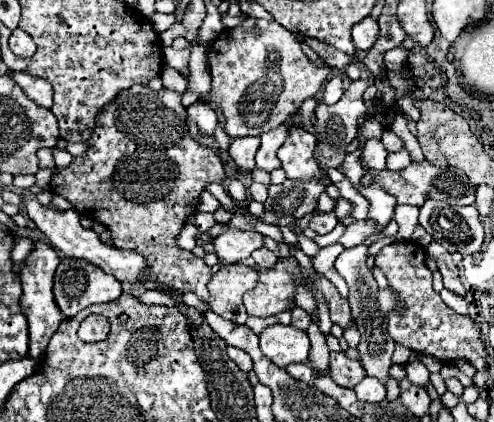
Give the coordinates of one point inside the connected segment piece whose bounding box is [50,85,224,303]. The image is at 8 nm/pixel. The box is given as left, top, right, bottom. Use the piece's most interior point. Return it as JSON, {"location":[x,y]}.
{"location":[142,176]}

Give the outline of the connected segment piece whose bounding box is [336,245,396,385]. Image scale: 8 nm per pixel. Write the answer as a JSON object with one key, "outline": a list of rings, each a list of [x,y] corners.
{"outline":[[[358,245],[352,249],[346,249],[338,259],[336,259],[336,271],[346,279],[348,287],[350,287],[350,307],[352,307],[352,315],[356,317],[356,325],[360,331],[360,361],[362,367],[366,369],[366,375],[380,379],[380,383],[388,383],[390,381],[390,373],[388,369],[392,367],[392,353],[394,353],[394,341],[388,335],[388,313],[396,307],[396,295],[390,289],[380,291],[372,273],[366,267],[366,245]]]}

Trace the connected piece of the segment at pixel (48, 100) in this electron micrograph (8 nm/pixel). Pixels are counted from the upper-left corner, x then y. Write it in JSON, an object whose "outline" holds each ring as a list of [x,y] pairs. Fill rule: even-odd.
{"outline":[[[12,73],[12,81],[24,89],[28,99],[32,99],[40,107],[50,107],[52,105],[52,85],[40,77],[32,77],[26,73]]]}

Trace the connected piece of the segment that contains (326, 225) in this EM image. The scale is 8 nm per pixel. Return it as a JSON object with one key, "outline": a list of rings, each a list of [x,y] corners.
{"outline":[[[334,213],[318,215],[310,221],[310,229],[314,229],[318,235],[324,235],[324,233],[330,233],[336,227],[336,223],[338,223],[338,219],[336,219]]]}

